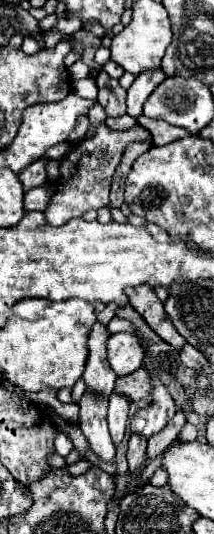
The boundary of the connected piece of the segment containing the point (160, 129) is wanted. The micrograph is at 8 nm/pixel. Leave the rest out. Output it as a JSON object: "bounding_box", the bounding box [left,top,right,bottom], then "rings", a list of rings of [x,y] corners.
{"bounding_box":[139,116,189,146],"rings":[[[145,116],[139,118],[139,124],[145,126],[145,128],[151,132],[155,146],[165,146],[165,144],[175,142],[175,140],[179,140],[179,138],[185,138],[185,136],[189,134],[189,132],[183,130],[183,128],[171,126],[171,124],[167,124],[167,122],[163,122],[163,120],[151,120],[151,118],[145,118]]]}

